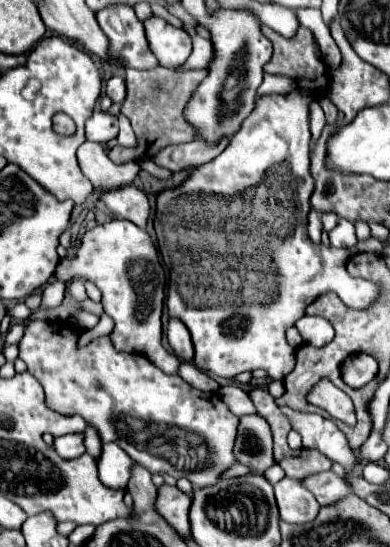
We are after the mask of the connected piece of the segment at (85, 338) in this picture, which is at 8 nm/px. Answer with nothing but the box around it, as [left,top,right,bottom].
[78,314,114,346]

